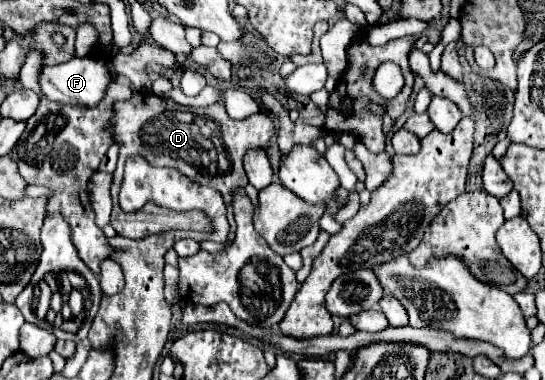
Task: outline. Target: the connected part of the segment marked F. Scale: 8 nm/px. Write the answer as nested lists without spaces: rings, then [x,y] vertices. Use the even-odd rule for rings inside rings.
[[[85,56],[85,58],[73,58],[63,64],[55,64],[55,66],[43,66],[39,72],[39,86],[47,100],[61,102],[61,104],[75,104],[75,106],[97,106],[105,94],[107,84],[115,76],[117,74],[109,60]]]

